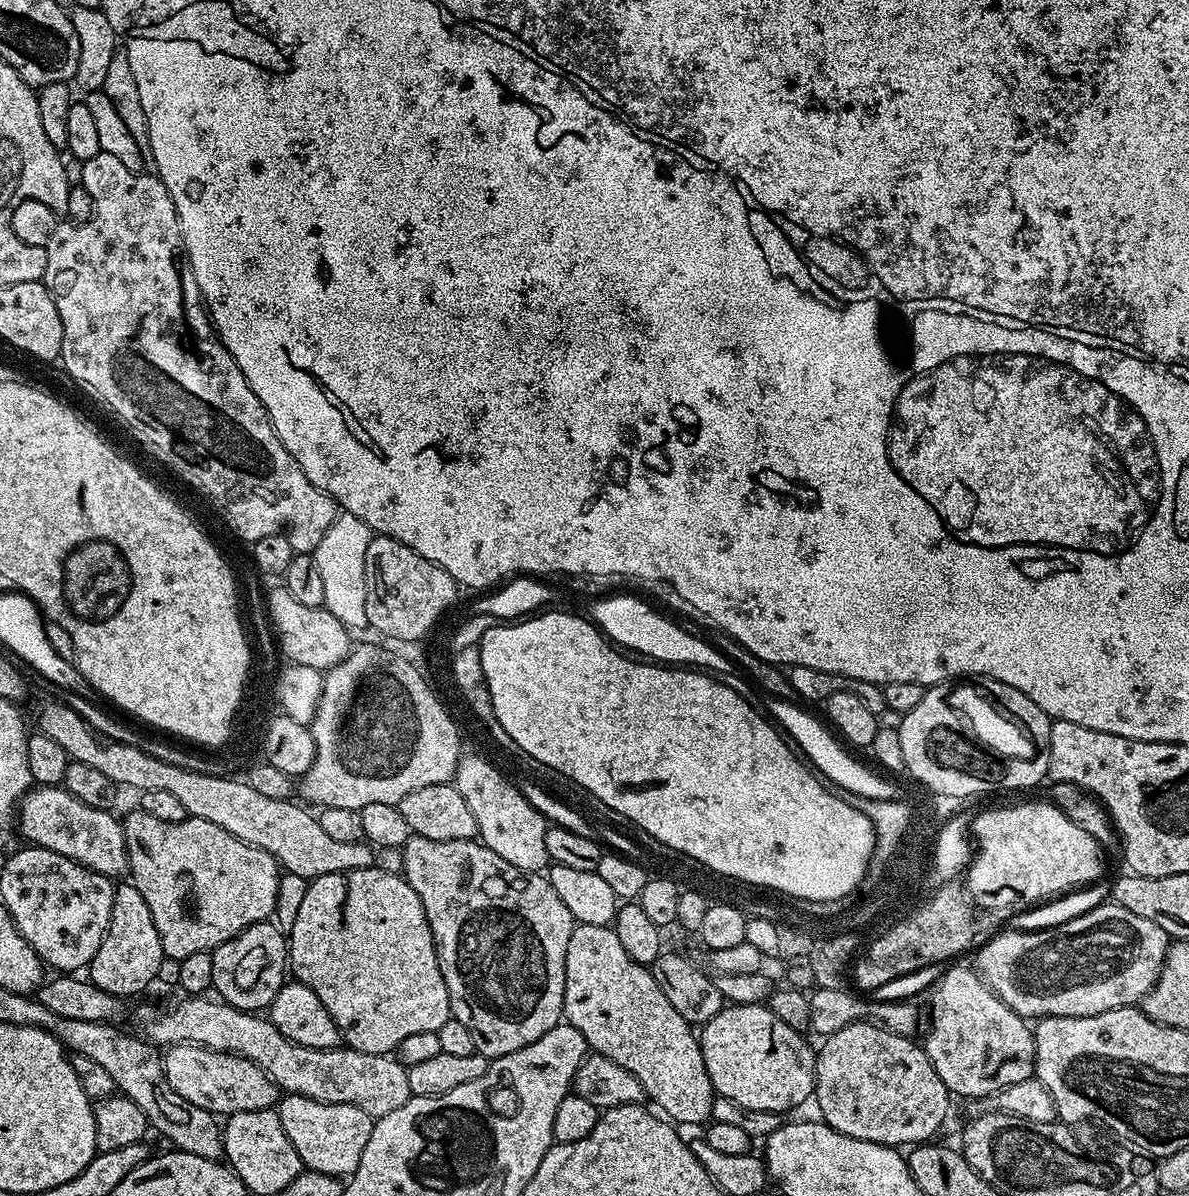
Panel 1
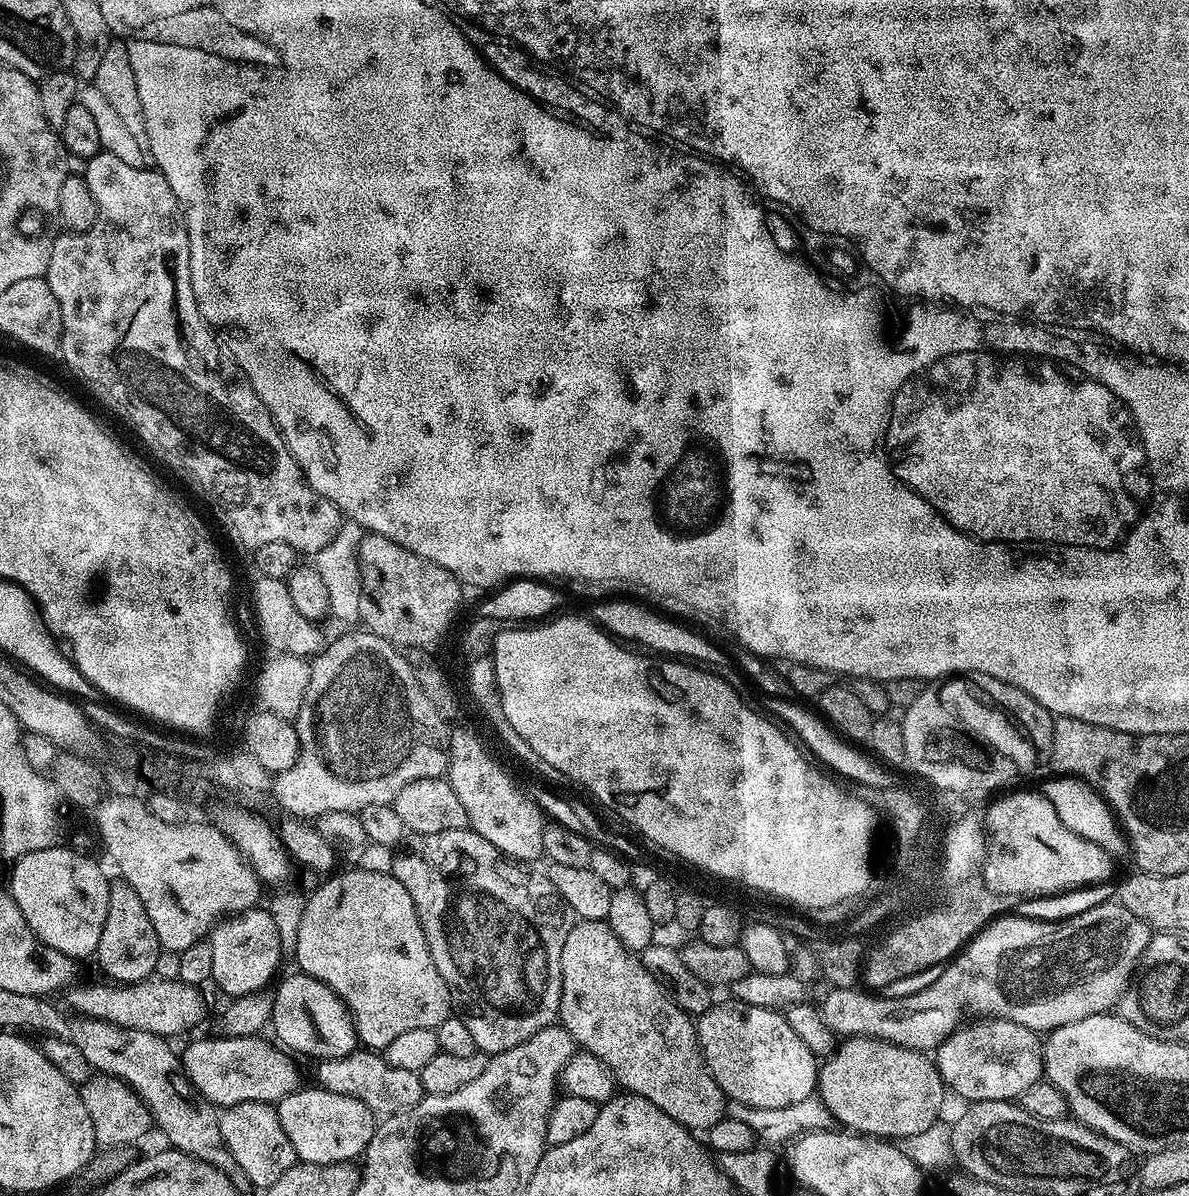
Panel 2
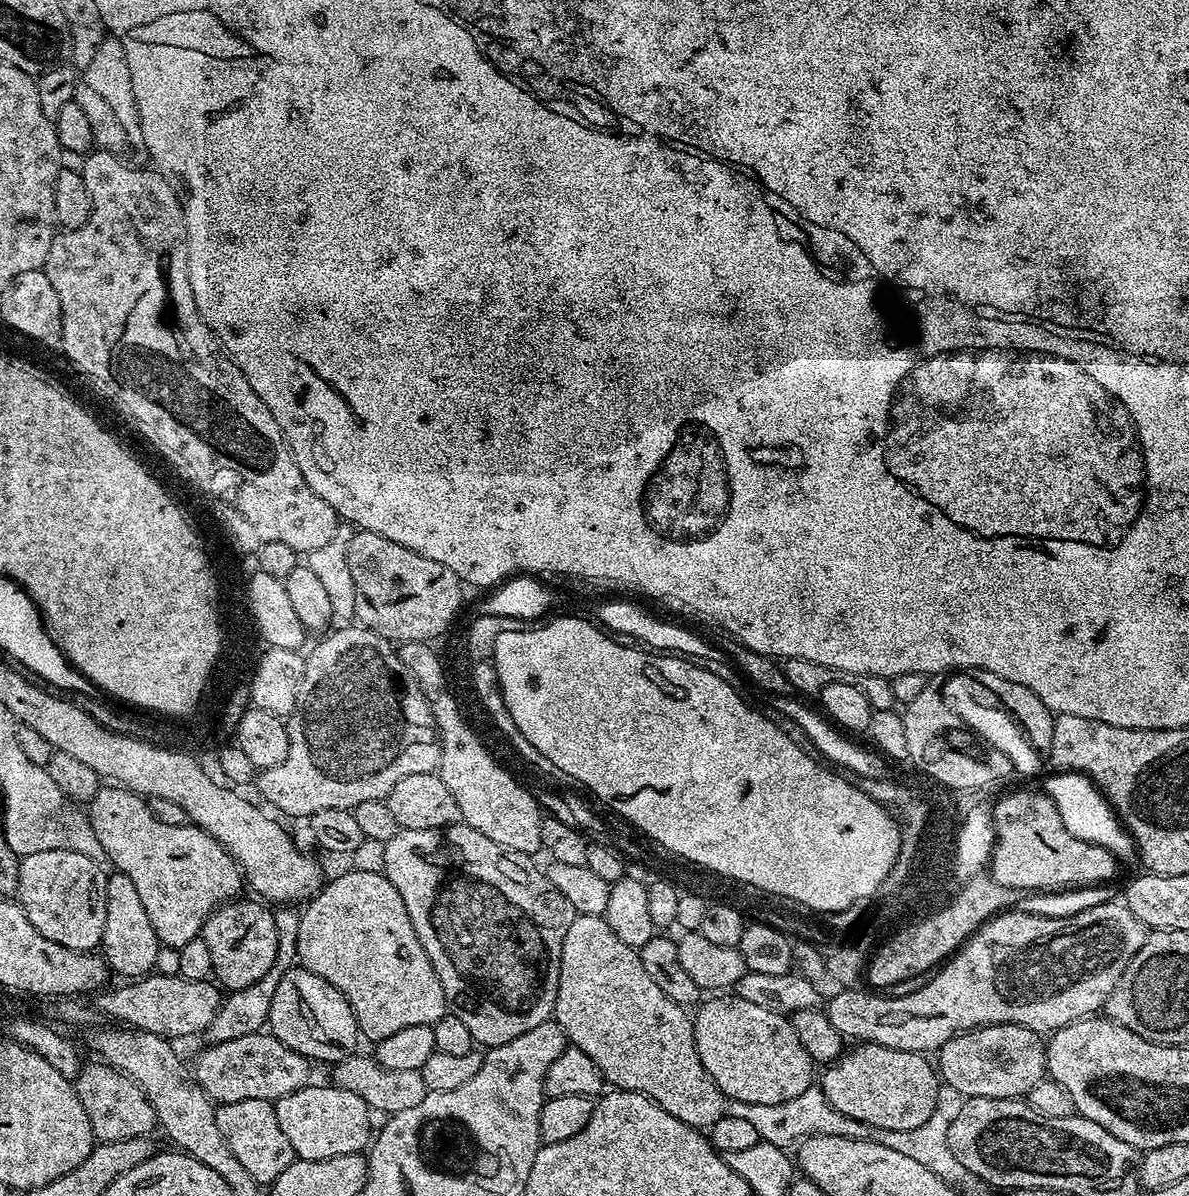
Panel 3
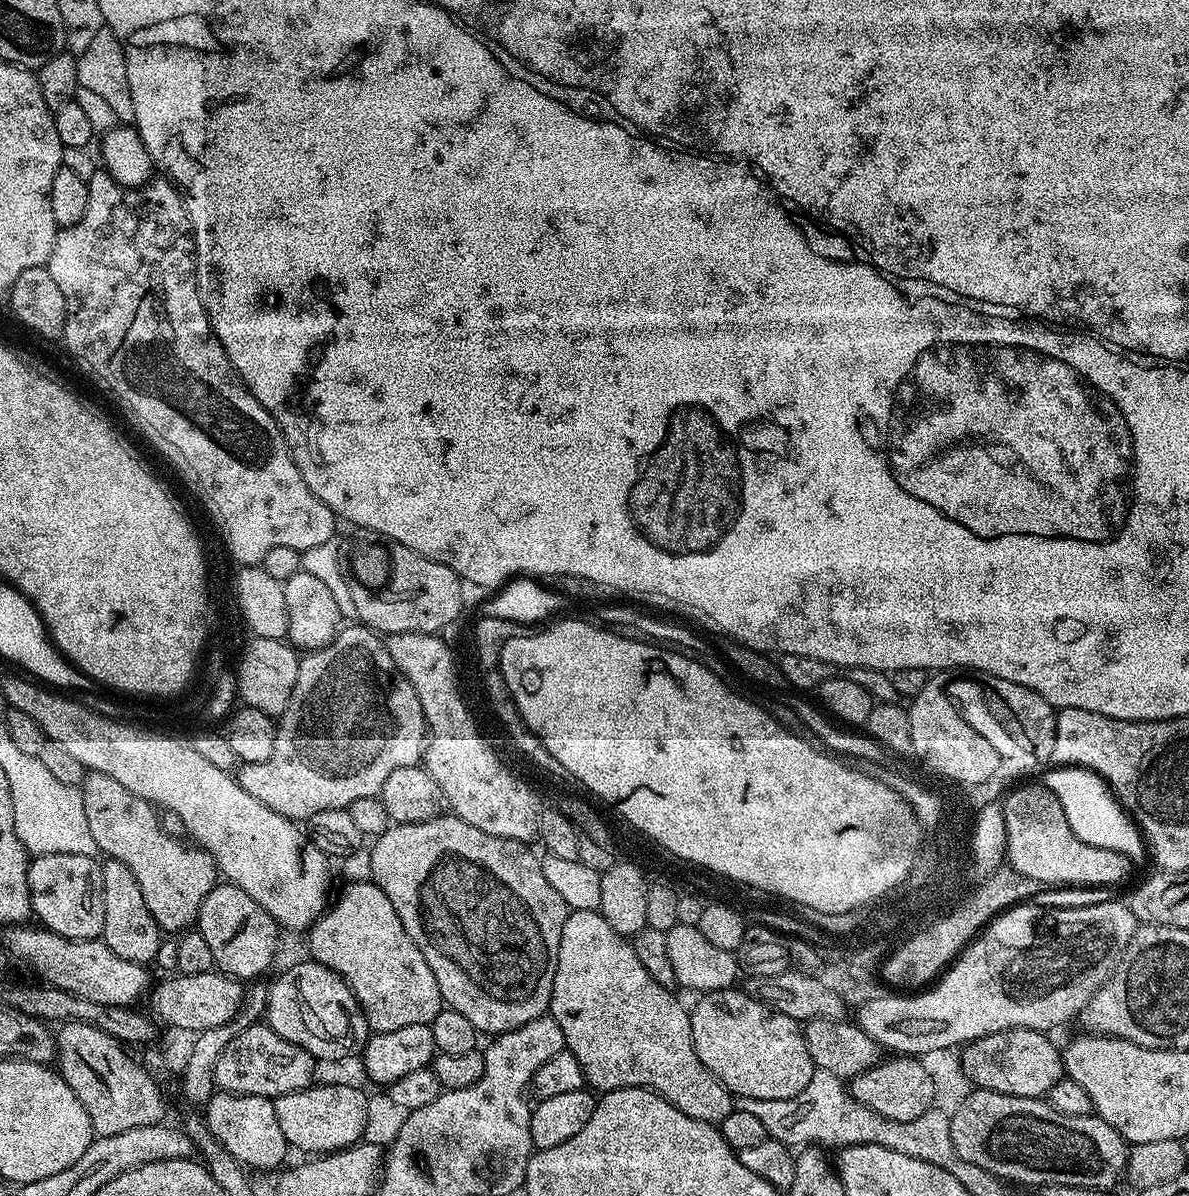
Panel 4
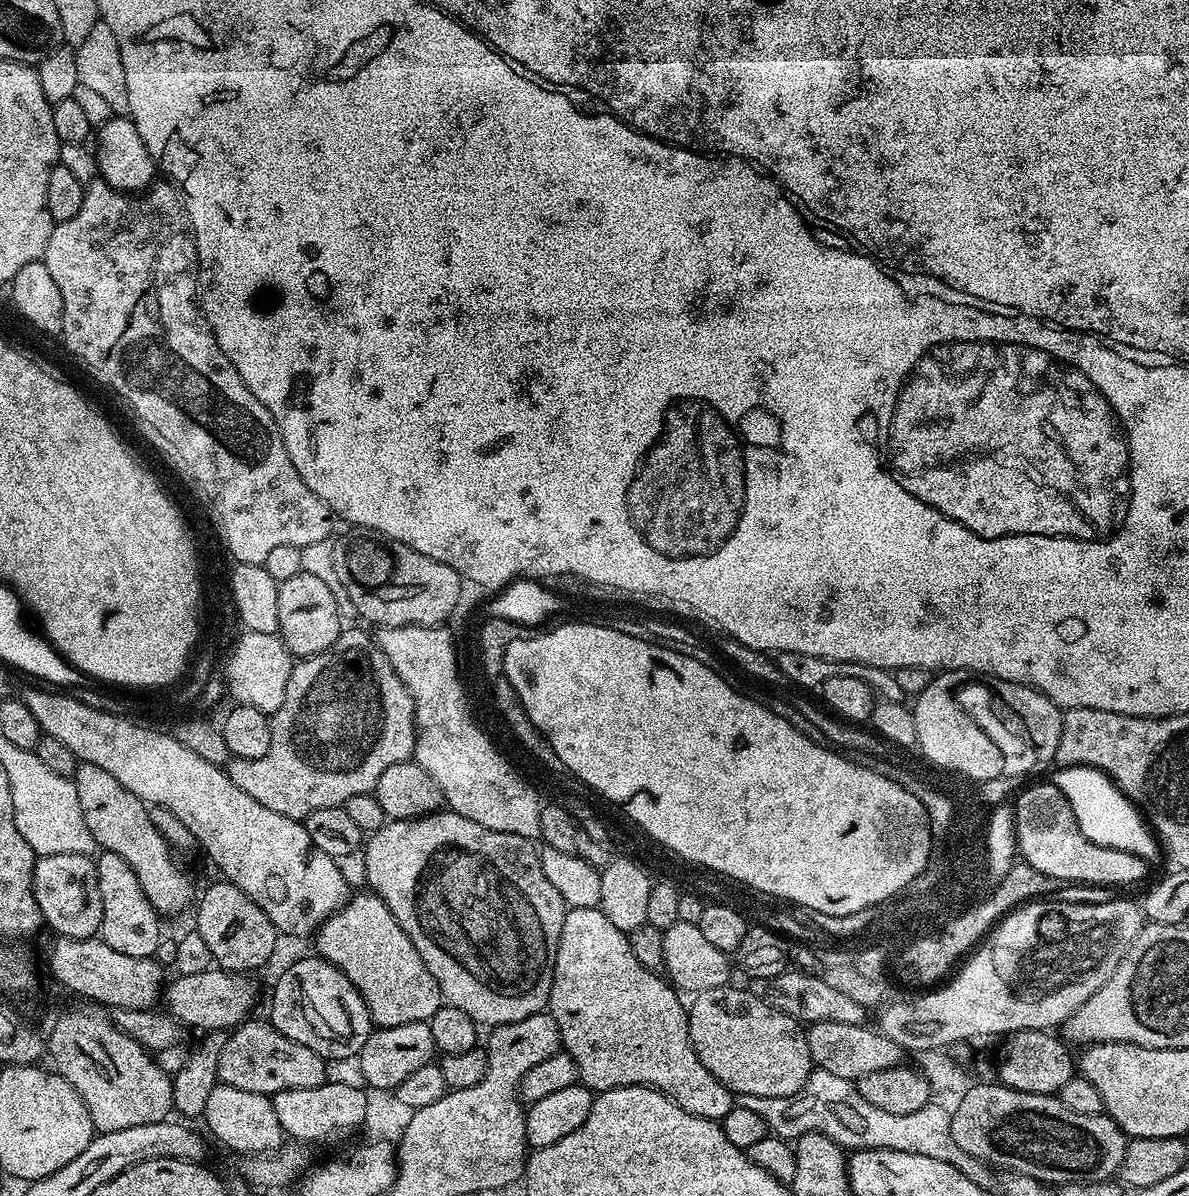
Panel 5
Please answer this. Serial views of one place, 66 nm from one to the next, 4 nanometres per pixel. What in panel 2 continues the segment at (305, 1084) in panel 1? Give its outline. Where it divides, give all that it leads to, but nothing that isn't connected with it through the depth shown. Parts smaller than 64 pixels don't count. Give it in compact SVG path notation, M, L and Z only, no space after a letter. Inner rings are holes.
M357 1050L349 1056L319 1061L315 1067L315 1083L319 1087L334 1094L358 1098L358 1102L362 1102L380 1118L398 1114L417 1104L426 1095L422 1090L418 1072L401 1070L399 1066L390 1066L390 1062L386 1062L383 1055L376 1050Z

